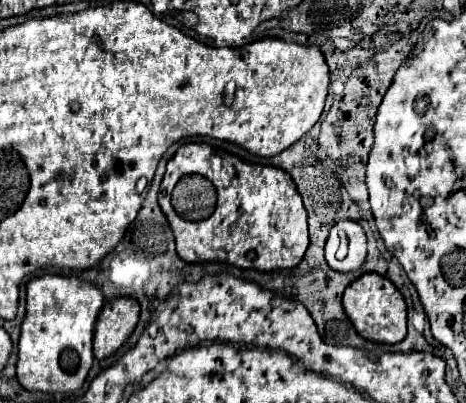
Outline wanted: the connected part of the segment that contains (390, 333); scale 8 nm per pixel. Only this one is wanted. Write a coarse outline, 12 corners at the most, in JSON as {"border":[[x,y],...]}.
{"border":[[364,273],[342,303],[364,339],[406,337],[406,303],[388,277]]}

